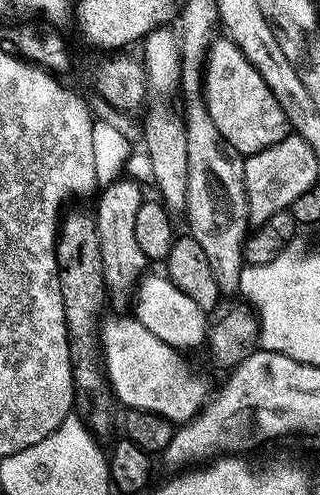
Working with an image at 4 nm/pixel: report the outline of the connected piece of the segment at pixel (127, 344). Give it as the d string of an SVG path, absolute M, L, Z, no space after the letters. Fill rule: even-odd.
M136 315L111 316L102 323L99 329L99 343L105 378L109 382L114 397L120 403L122 400L126 409L138 408L154 412L163 418L172 420L177 426L192 420L210 399L211 388L209 392L208 382L199 373L189 369L188 362L181 358L182 353L178 349L167 346L167 342L155 338L155 334L151 334L151 330L147 330L147 326L143 326L143 322L139 322Z

